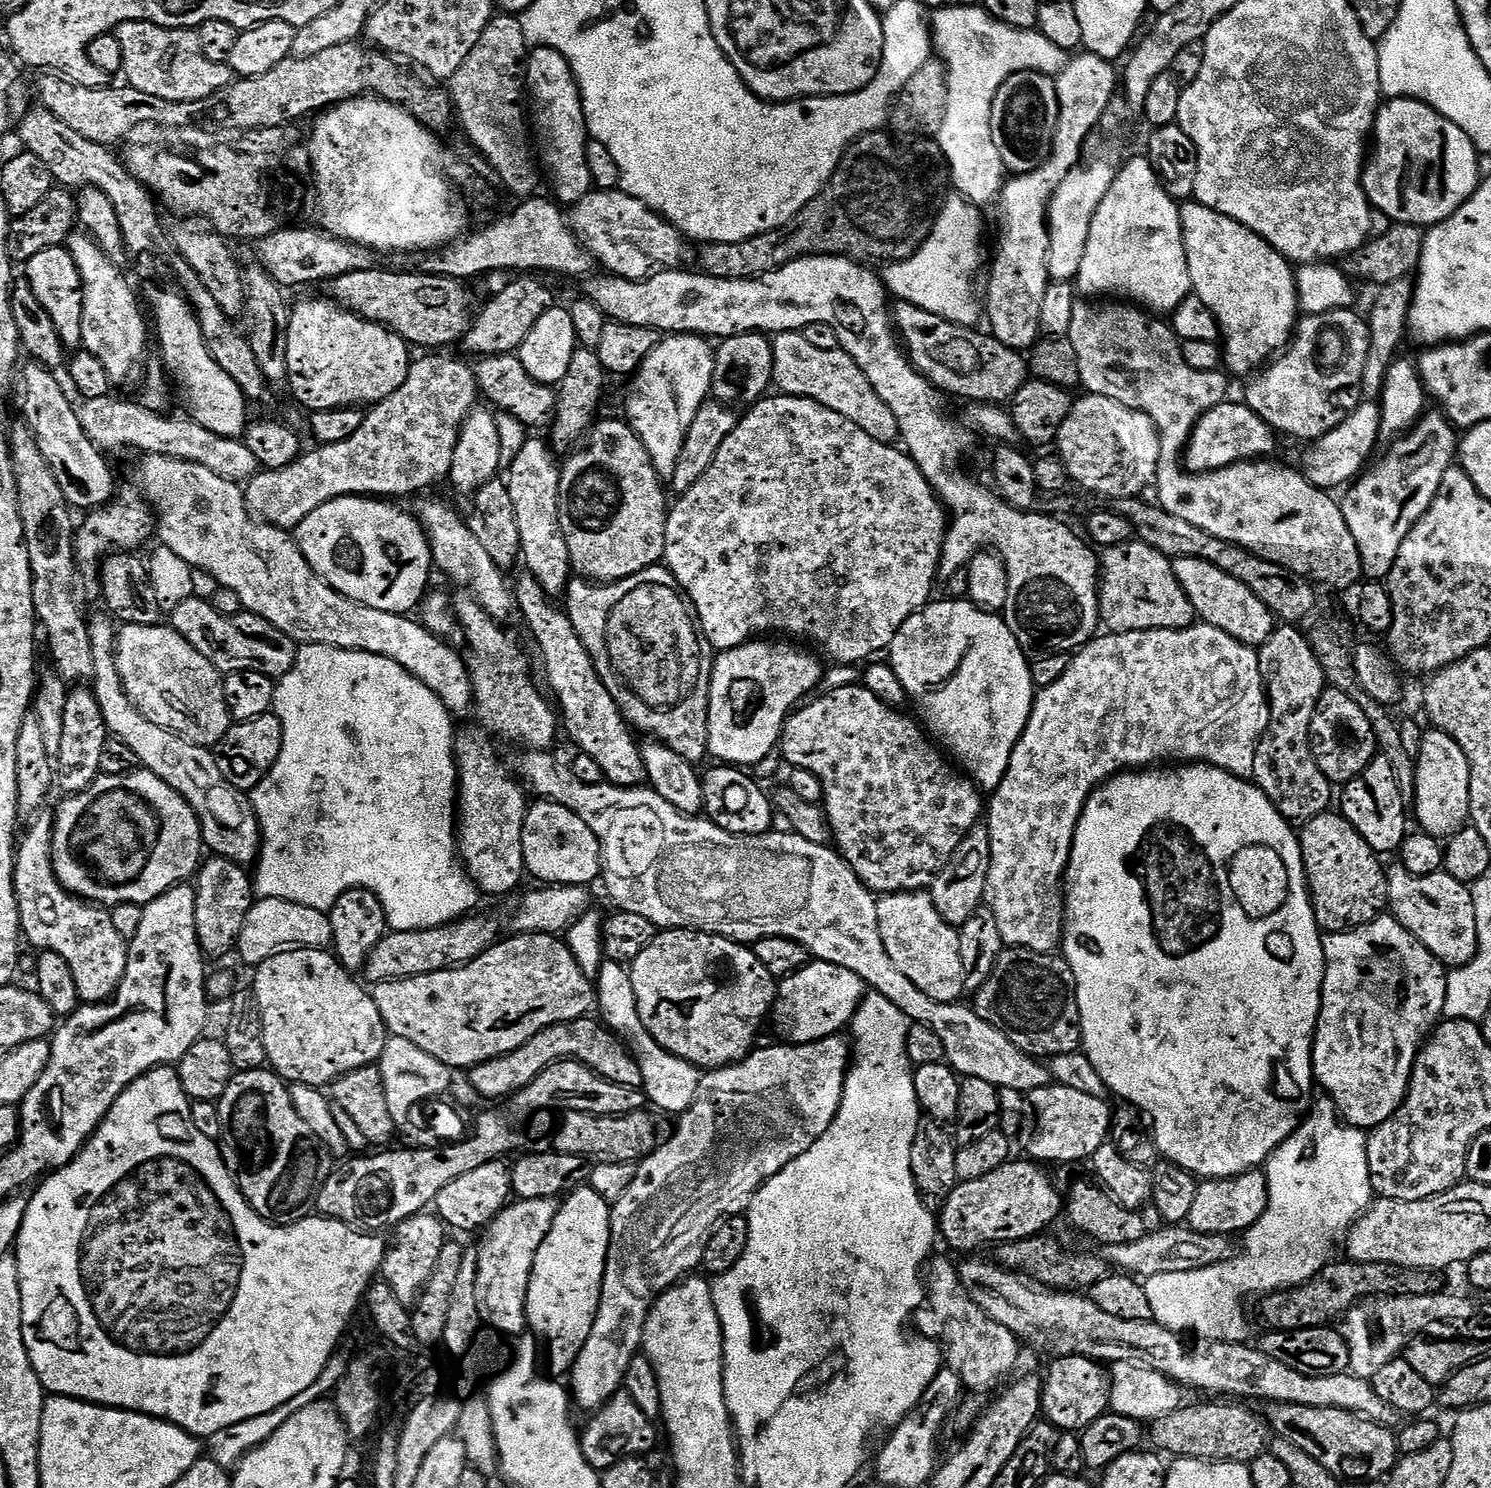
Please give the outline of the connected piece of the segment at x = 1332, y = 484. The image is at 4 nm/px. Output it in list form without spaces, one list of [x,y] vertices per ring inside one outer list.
[[[1361,401],[1360,405],[1348,416],[1342,423],[1336,424],[1335,427],[1329,429],[1328,433],[1324,436],[1319,436],[1309,446],[1308,450],[1302,456],[1302,465],[1300,471],[1306,477],[1311,485],[1318,486],[1324,491],[1337,490],[1342,484],[1347,485],[1351,483],[1369,463],[1369,456],[1373,452],[1378,438],[1381,439],[1381,412],[1380,406],[1377,401]]]

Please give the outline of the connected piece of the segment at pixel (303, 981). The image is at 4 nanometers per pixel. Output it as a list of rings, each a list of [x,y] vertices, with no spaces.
[[[296,948],[292,952],[280,952],[262,962],[255,972],[254,991],[262,1014],[268,1064],[277,1076],[292,1084],[309,1084],[312,1088],[323,1089],[350,1070],[366,1068],[379,1061],[390,1039],[389,1030],[382,1014],[378,1014],[371,991],[353,973],[346,971],[331,951]]]

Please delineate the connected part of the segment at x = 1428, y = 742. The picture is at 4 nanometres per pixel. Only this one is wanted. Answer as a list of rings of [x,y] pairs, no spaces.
[[[1428,730],[1424,733],[1424,741],[1422,742],[1422,750],[1419,756],[1415,757],[1416,761],[1416,798],[1414,801],[1414,807],[1416,807],[1416,816],[1414,812],[1414,820],[1416,820],[1423,831],[1428,832],[1431,836],[1437,838],[1450,838],[1456,832],[1461,832],[1463,828],[1469,823],[1470,817],[1468,811],[1470,810],[1470,766],[1468,765],[1468,759],[1466,754],[1462,754],[1462,746],[1458,746],[1458,742],[1454,742],[1452,736],[1447,736],[1444,732],[1438,732],[1435,730]]]

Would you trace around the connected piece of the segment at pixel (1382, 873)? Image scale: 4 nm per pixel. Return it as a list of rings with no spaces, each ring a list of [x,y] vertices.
[[[1329,810],[1318,814],[1314,819],[1309,820],[1302,828],[1302,847],[1304,850],[1304,875],[1308,878],[1308,891],[1312,898],[1312,909],[1316,915],[1316,922],[1325,933],[1351,932],[1353,928],[1361,928],[1363,924],[1368,924],[1371,920],[1377,920],[1378,917],[1388,908],[1388,878],[1385,865],[1380,865],[1381,857],[1369,844],[1364,841],[1362,834],[1358,834],[1350,826],[1346,817],[1340,815],[1339,811]]]

